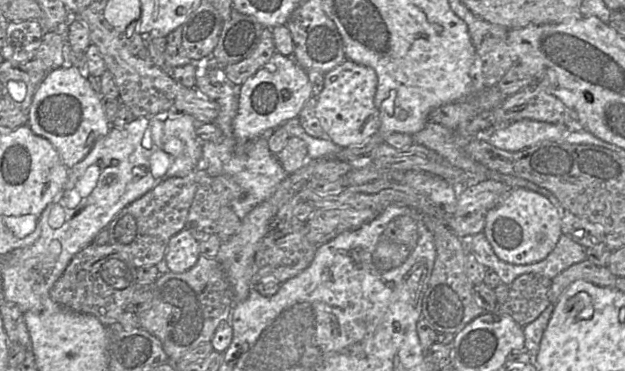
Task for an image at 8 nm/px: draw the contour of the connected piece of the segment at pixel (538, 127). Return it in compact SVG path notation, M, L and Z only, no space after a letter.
M522 119L504 128L496 128L488 138L492 146L517 152L542 141L563 142L569 144L587 144L606 147L605 141L586 130L571 131L562 125Z

